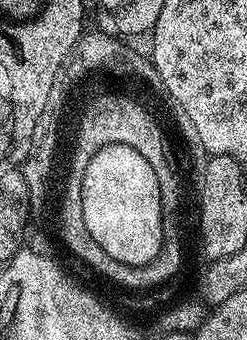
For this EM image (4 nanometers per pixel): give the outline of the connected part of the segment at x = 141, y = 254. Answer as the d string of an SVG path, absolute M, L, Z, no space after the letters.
M107 145L99 149L85 170L79 202L93 242L110 258L137 268L159 256L165 227L160 187L149 162L131 146Z

